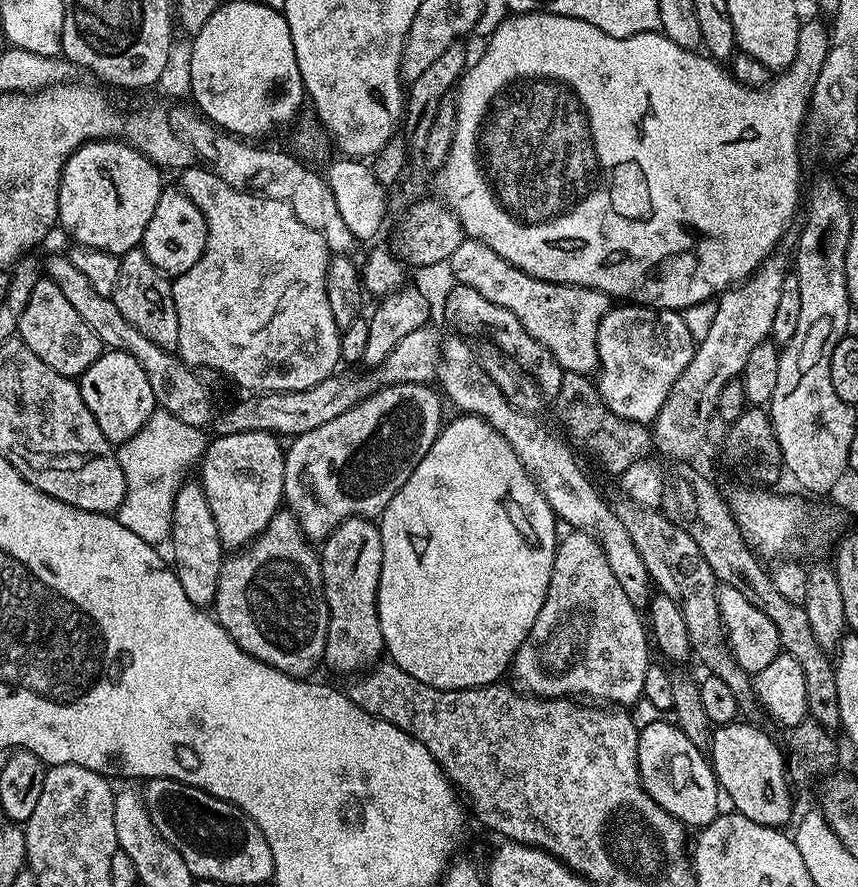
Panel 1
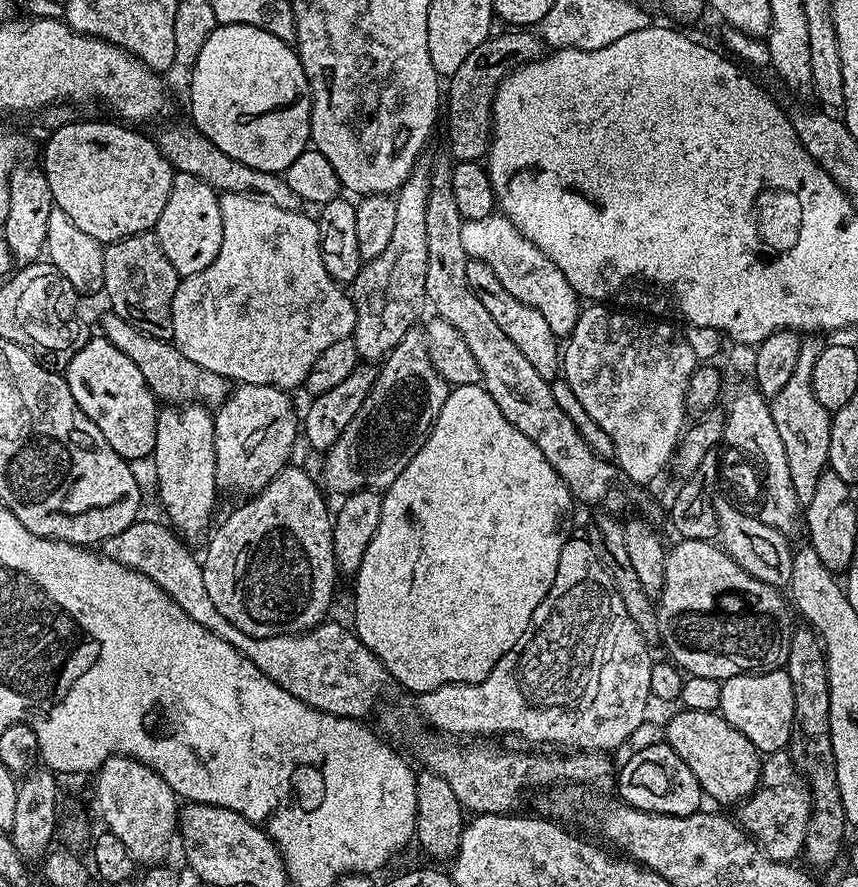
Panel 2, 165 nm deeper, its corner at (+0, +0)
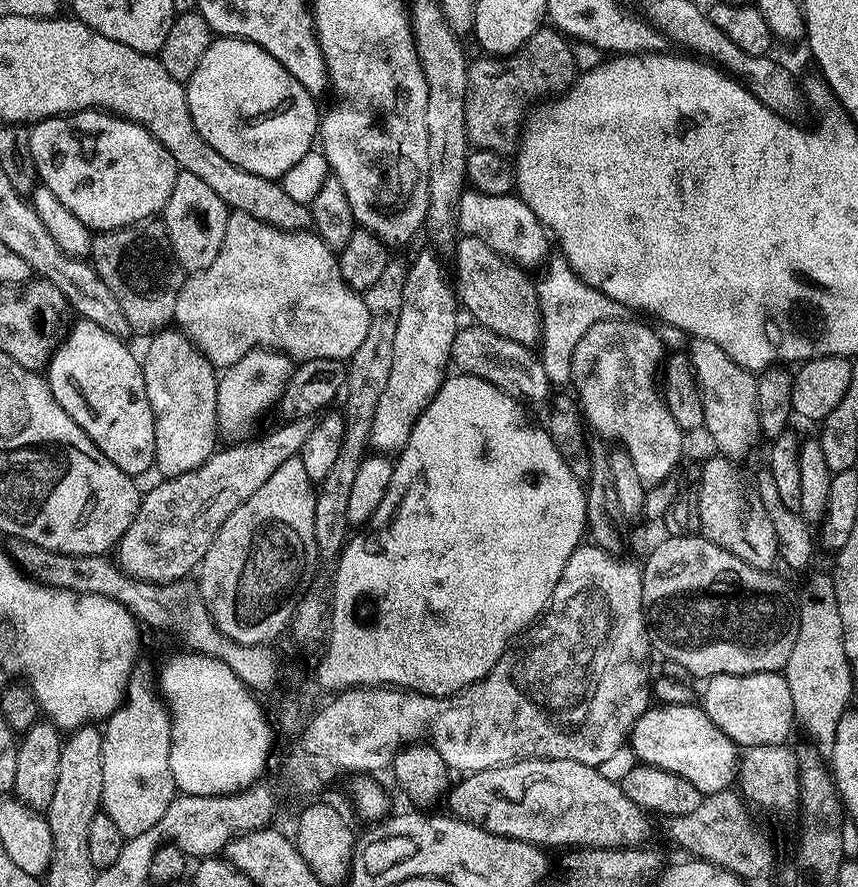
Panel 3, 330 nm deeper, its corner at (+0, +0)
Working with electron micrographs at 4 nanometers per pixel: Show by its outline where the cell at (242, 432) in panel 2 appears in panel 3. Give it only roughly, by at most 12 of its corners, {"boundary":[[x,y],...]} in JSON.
{"boundary":[[255,348],[219,373],[219,427],[277,405],[294,361]]}

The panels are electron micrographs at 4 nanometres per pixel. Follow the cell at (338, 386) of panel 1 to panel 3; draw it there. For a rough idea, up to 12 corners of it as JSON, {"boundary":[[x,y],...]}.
{"boundary":[[461,327],[451,363],[521,401],[544,400],[541,357],[494,330]]}

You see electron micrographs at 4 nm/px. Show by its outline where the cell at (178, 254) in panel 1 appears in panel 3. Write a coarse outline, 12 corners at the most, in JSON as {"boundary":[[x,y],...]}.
{"boundary":[[177,171],[162,219],[176,261],[201,272],[218,258],[230,209]]}

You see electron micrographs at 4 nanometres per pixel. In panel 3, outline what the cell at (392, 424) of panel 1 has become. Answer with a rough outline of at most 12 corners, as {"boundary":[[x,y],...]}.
{"boundary":[[424,248],[404,273],[371,447],[399,450],[444,385],[458,292]]}

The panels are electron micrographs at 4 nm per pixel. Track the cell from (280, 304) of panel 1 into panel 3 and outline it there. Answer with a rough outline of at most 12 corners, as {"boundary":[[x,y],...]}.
{"boundary":[[229,211],[175,323],[220,370],[346,362],[370,310],[313,231]]}

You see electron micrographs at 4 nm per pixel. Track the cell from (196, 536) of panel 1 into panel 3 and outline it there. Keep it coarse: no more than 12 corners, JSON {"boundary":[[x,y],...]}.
{"boundary":[[181,330],[142,352],[155,471],[217,451],[217,369]]}

